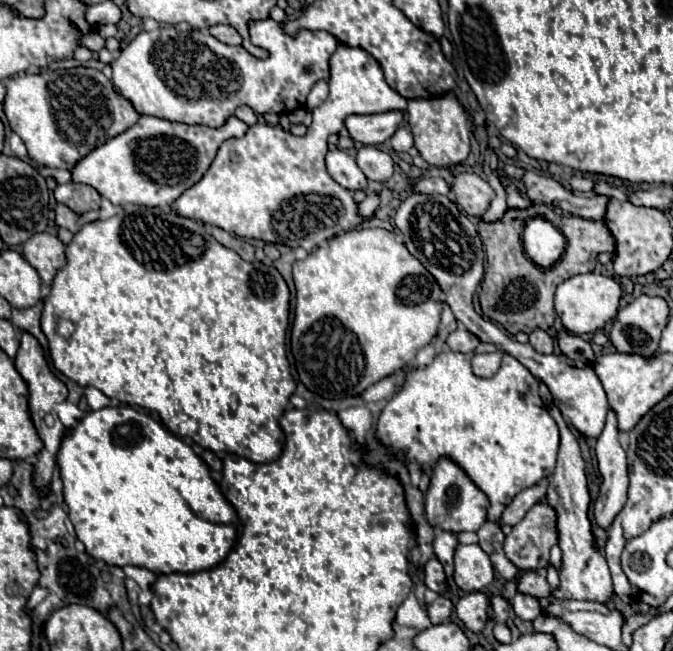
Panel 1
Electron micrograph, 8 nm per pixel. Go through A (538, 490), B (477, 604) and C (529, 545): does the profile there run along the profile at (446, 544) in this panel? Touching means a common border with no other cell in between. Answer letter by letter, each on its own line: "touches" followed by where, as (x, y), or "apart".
A: apart
B: apart
C: apart

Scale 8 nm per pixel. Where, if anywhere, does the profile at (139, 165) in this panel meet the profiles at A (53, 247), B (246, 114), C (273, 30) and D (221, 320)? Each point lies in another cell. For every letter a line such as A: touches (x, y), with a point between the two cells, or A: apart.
A: apart
B: touches (241, 120)
C: touches (187, 123)
D: touches (146, 206)

